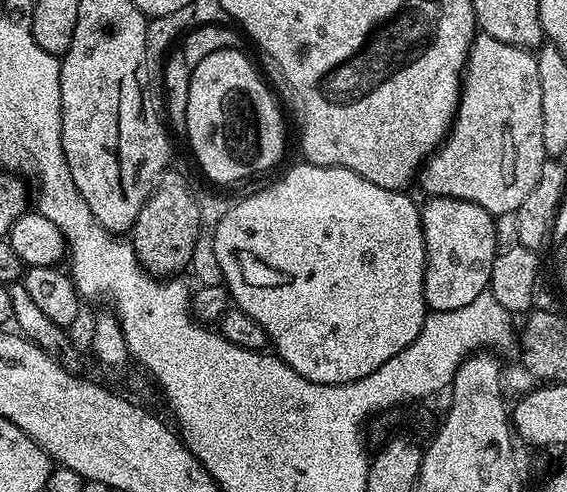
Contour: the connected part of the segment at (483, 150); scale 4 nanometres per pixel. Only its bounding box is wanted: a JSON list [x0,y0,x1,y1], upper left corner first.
[416,33,548,217]

